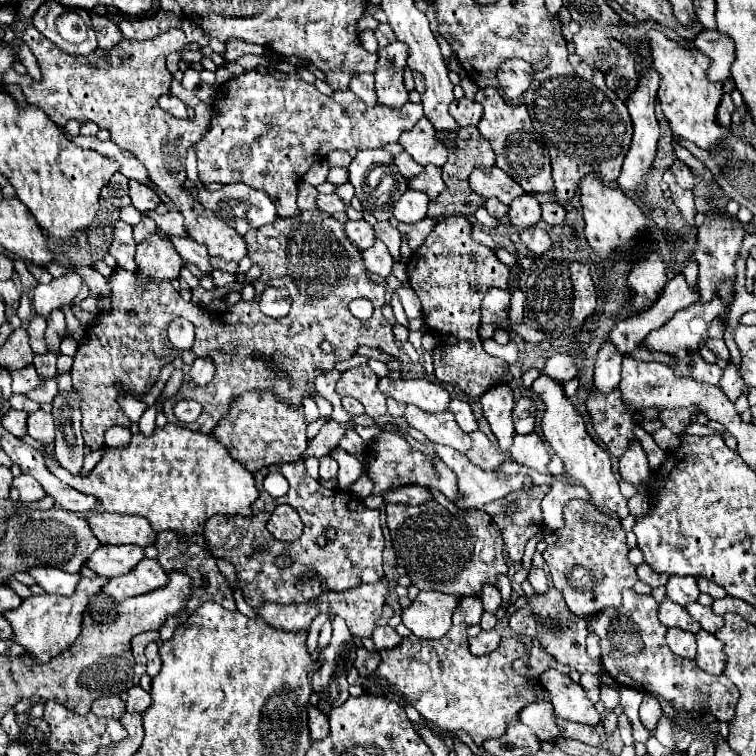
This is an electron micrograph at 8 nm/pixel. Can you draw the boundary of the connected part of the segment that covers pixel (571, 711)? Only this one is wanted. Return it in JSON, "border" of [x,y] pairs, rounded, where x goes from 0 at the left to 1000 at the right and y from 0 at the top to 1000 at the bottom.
{"border":[[[725,886],[714,894],[714,902],[730,921],[730,934],[738,950],[788,960],[794,958],[796,947],[786,937],[786,931],[775,923],[775,915],[767,905],[757,902],[751,892],[738,886]]]}

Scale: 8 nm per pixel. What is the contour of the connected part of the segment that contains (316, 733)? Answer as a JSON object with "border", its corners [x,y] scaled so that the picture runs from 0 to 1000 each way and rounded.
{"border":[[[407,934],[407,958],[410,958],[413,979],[423,979],[434,971],[434,950],[429,942],[423,942],[415,934]]]}

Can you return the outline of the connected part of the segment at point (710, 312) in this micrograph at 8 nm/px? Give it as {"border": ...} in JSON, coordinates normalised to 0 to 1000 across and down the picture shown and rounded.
{"border":[[[942,394],[942,399],[918,399],[915,405],[894,413],[876,434],[862,437],[857,442],[857,447],[852,450],[852,458],[857,463],[868,463],[868,466],[881,466],[897,474],[897,481],[892,487],[892,492],[897,497],[913,497],[918,503],[926,505],[939,505],[939,508],[950,508],[955,500],[955,487],[947,481],[937,481],[926,474],[923,468],[923,452],[937,447],[937,434],[939,426],[944,421],[950,421],[958,413],[958,405],[963,405],[963,399],[958,399],[958,394]]]}

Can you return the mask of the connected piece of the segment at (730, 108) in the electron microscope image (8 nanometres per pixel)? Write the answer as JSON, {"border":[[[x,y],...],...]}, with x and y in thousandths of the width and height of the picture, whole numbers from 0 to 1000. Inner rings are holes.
{"border":[[[958,124],[958,127],[955,127],[955,135],[952,135],[952,140],[950,140],[950,151],[947,151],[947,159],[952,161],[952,167],[958,167],[958,169],[966,167],[966,153],[968,153],[968,148],[971,148],[971,135],[968,135],[966,124]]]}

